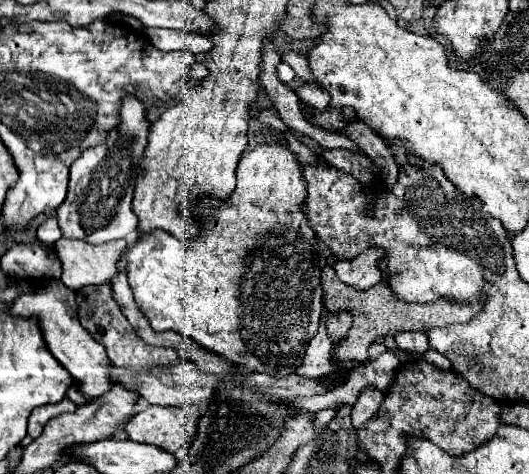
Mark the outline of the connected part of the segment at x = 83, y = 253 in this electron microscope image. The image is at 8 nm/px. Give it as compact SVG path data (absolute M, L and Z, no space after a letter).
M60 239L56 253L62 263L60 281L70 289L82 289L90 283L110 283L120 269L120 257L127 246L125 239L106 245L84 245L82 241Z

